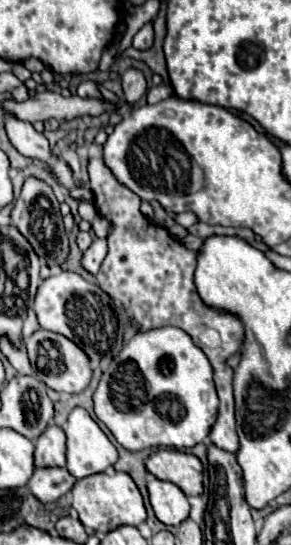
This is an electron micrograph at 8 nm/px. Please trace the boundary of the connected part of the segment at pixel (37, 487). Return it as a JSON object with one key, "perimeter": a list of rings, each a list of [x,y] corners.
{"perimeter":[[[36,468],[28,486],[32,494],[42,502],[54,502],[64,496],[76,478],[66,468]]]}

